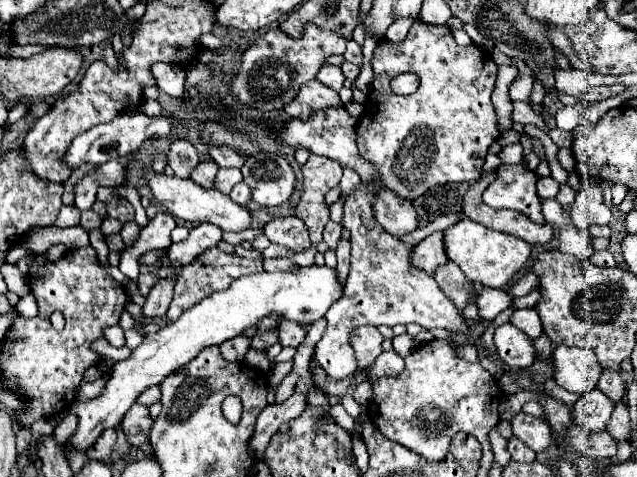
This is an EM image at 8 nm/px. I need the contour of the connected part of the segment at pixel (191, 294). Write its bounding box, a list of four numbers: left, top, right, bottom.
[167,248,263,318]

